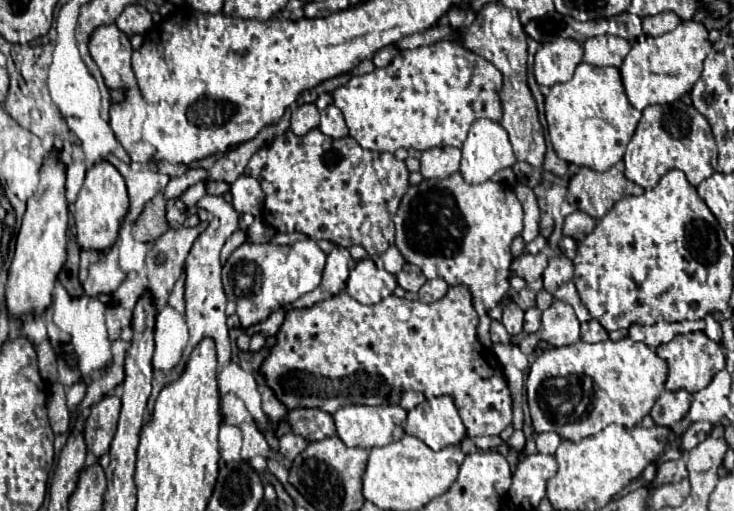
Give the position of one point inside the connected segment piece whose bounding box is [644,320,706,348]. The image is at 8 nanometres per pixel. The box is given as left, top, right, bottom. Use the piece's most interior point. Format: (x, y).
(658, 333)

